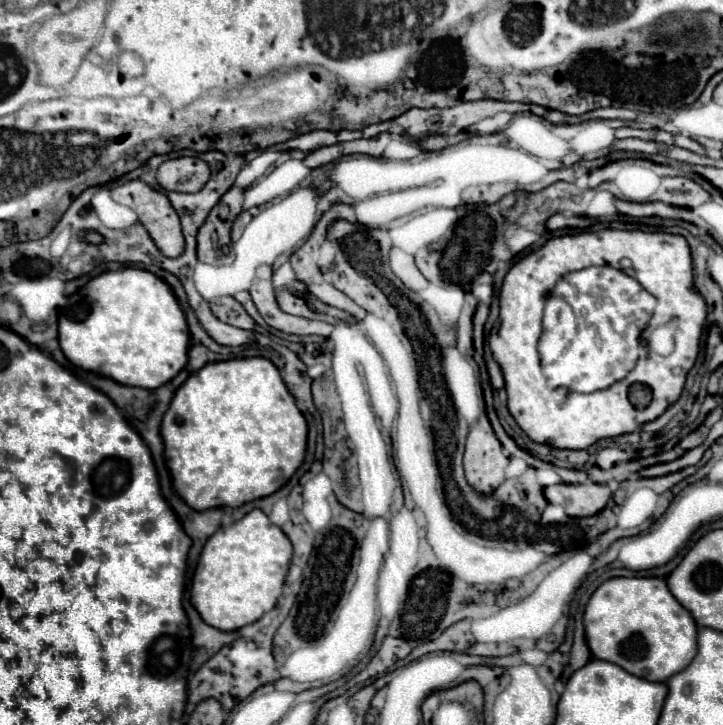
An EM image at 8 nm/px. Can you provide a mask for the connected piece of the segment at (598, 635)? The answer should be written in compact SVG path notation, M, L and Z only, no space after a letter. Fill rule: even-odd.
M612 578L588 600L586 640L592 654L650 682L666 682L696 656L696 622L672 596L664 578Z

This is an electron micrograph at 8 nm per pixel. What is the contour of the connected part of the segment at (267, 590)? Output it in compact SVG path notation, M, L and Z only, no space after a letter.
M256 508L242 520L218 528L208 538L192 578L190 602L200 612L202 620L218 630L238 630L252 624L276 606L290 558L290 538Z

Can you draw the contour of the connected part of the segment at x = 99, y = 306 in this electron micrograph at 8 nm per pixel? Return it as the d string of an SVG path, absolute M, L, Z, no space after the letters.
M124 266L92 278L82 294L90 308L88 316L74 322L61 315L58 321L60 348L72 364L148 390L170 382L186 366L188 324L170 284L162 278L144 268Z

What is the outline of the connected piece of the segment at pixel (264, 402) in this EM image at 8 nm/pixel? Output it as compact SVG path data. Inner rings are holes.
M260 356L210 362L194 372L176 390L168 412L164 414L160 432L174 490L194 510L208 510L216 506L238 508L246 502L274 494L300 468L308 438L306 418L280 378L278 368Z

